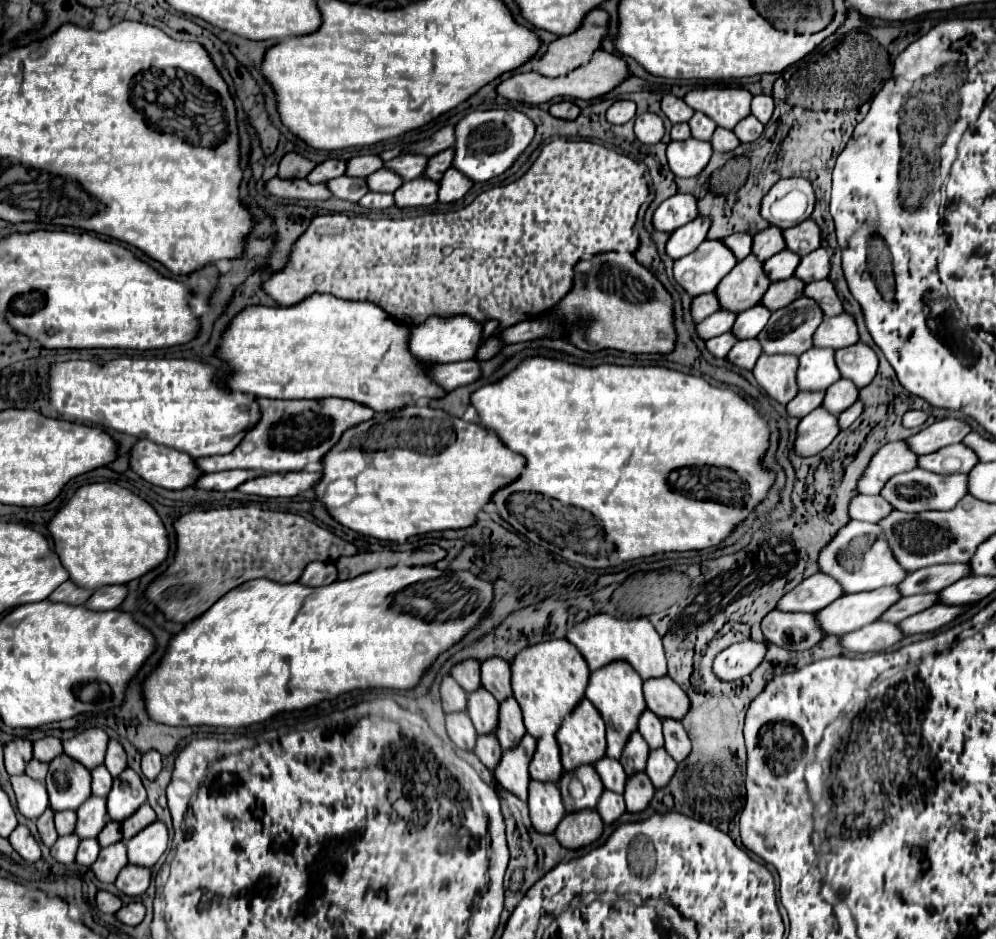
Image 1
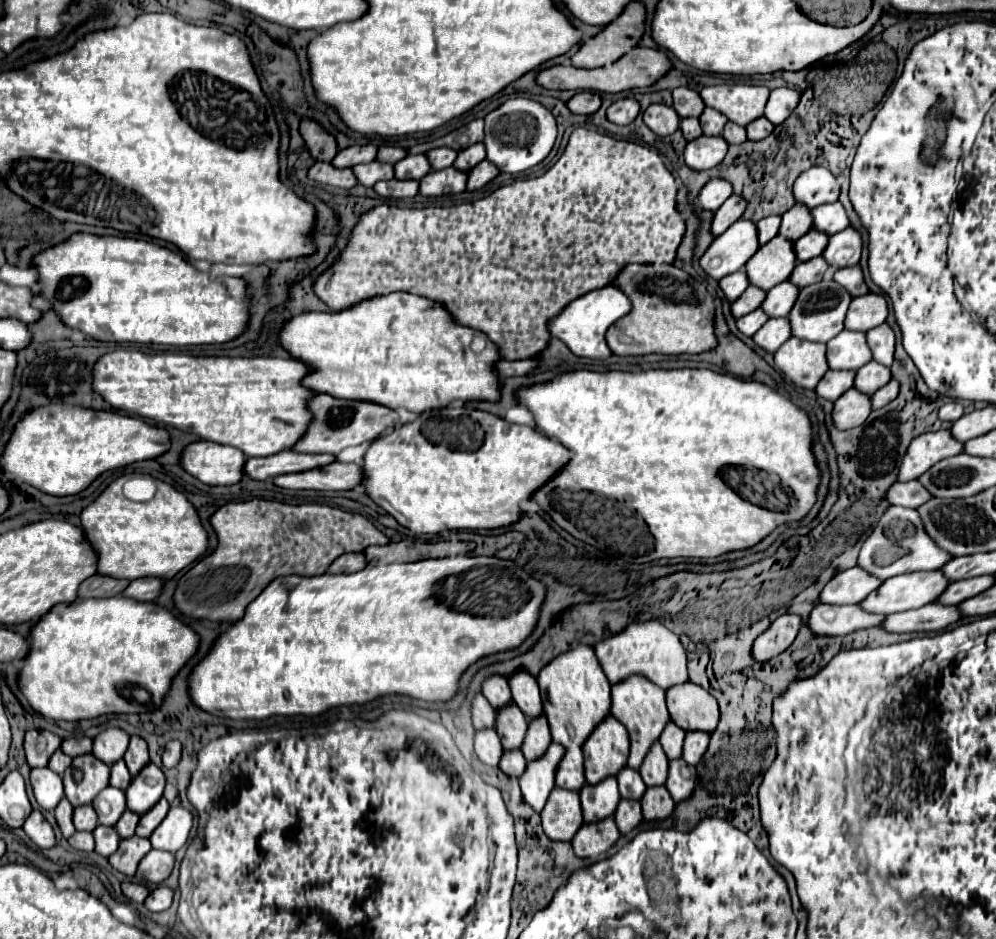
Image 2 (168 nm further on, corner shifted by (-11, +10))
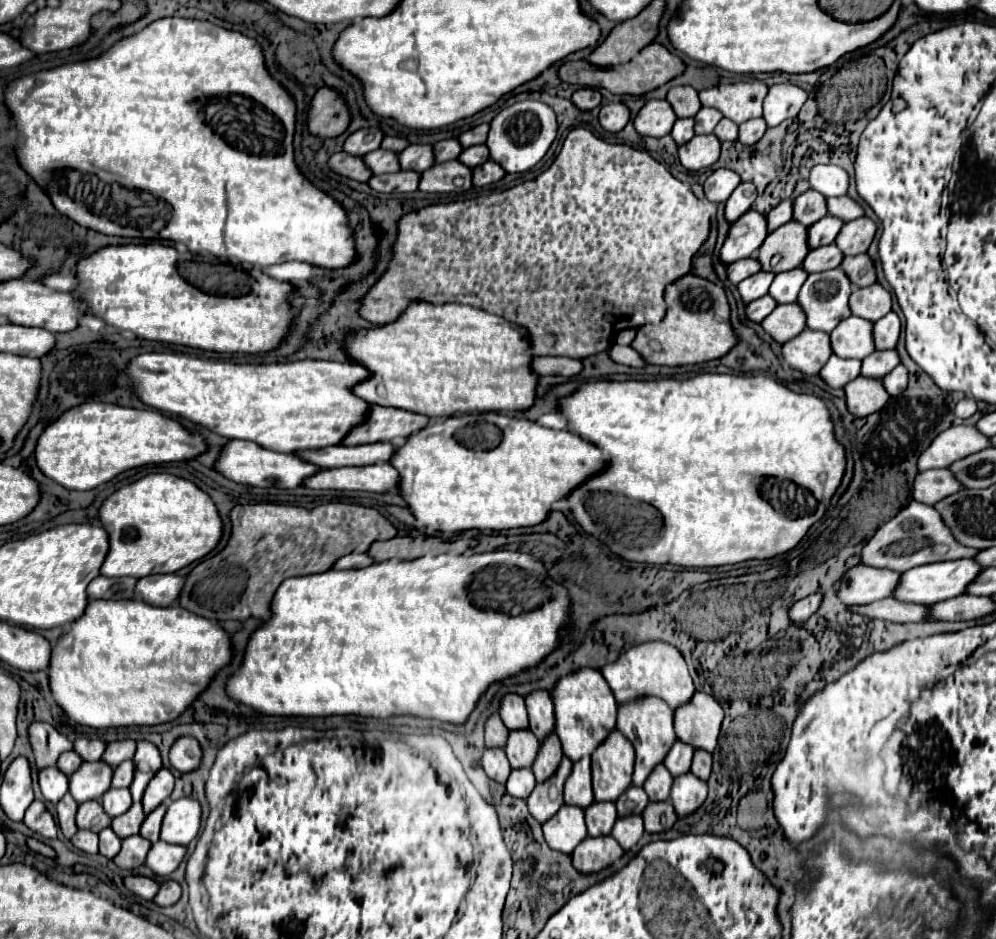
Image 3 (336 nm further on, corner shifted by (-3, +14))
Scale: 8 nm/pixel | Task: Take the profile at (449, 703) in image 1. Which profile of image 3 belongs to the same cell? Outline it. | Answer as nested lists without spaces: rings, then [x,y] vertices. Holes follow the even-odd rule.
[[[491,715],[485,719],[485,745],[487,747],[503,747],[507,739],[507,727],[503,725],[499,715]]]

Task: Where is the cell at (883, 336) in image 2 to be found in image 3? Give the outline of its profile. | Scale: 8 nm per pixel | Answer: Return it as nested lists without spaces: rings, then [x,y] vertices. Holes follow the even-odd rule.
[[[891,311],[885,317],[881,317],[879,321],[873,323],[873,341],[875,341],[875,349],[877,351],[887,351],[887,349],[895,349],[897,339],[899,339],[899,331],[901,331],[901,321],[899,317]]]

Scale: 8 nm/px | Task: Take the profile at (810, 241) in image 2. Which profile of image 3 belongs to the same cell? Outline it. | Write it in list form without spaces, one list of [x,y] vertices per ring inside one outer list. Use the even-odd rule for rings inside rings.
[[[825,215],[817,223],[813,223],[809,227],[809,231],[807,231],[807,245],[809,245],[809,249],[831,245],[835,235],[839,233],[841,225],[843,225],[843,221],[837,221],[837,217],[831,217],[831,215]]]

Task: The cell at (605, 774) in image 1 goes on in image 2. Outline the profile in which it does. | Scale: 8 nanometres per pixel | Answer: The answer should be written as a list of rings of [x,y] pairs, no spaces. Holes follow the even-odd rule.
[[[625,767],[617,775],[617,781],[619,781],[619,793],[621,793],[623,799],[633,799],[633,801],[643,799],[643,791],[647,789],[647,785],[643,785],[643,779],[639,777],[639,773]]]

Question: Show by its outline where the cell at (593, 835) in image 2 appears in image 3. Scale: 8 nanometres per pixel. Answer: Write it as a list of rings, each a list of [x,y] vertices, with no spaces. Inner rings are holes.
[[[603,835],[603,837],[585,837],[573,849],[571,859],[575,869],[583,873],[593,873],[611,865],[621,855],[623,855],[621,845],[611,835]]]

